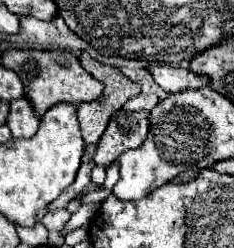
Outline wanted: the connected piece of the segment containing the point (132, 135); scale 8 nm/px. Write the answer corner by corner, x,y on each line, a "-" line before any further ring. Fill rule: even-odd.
116,112
108,128
98,142
94,162
98,166
110,166
118,156
130,148
142,146
148,132
148,114
146,112

